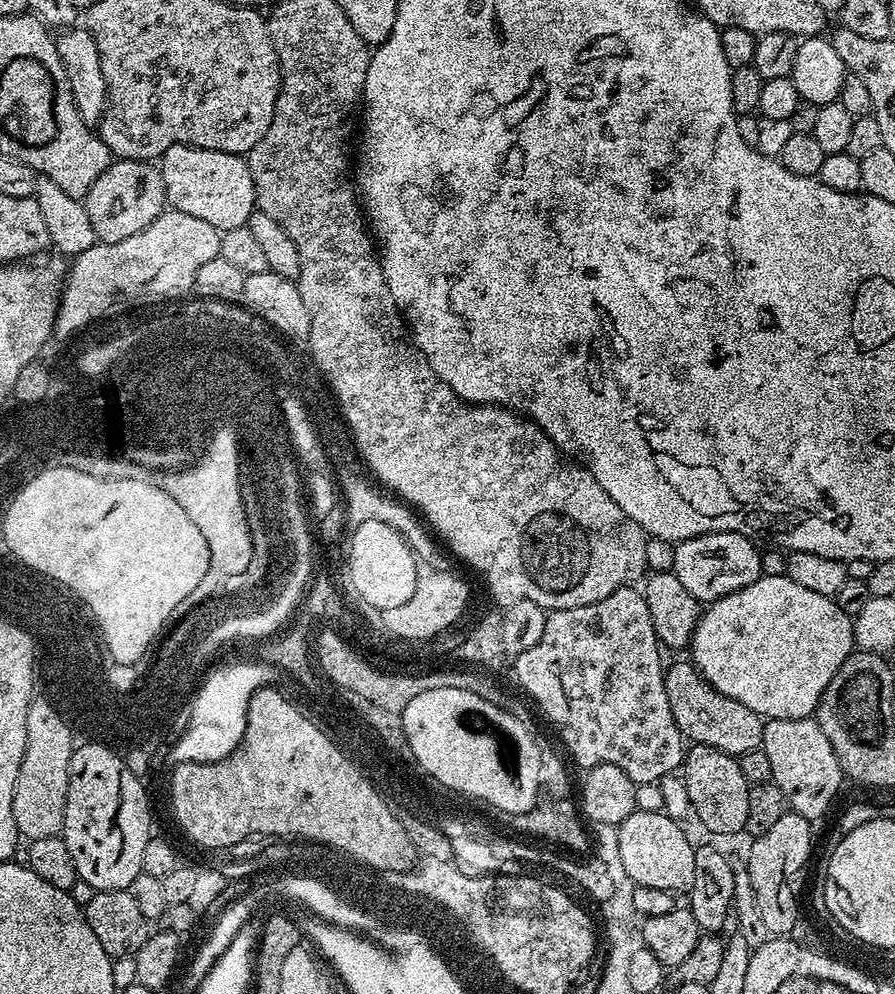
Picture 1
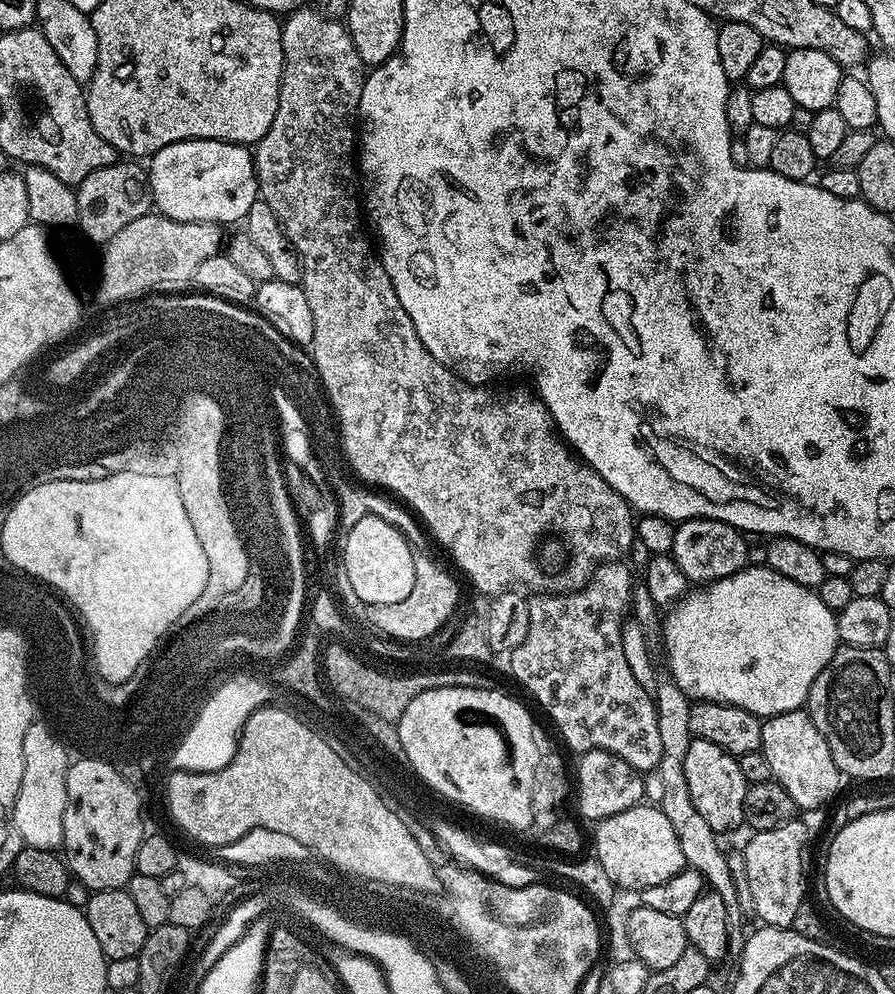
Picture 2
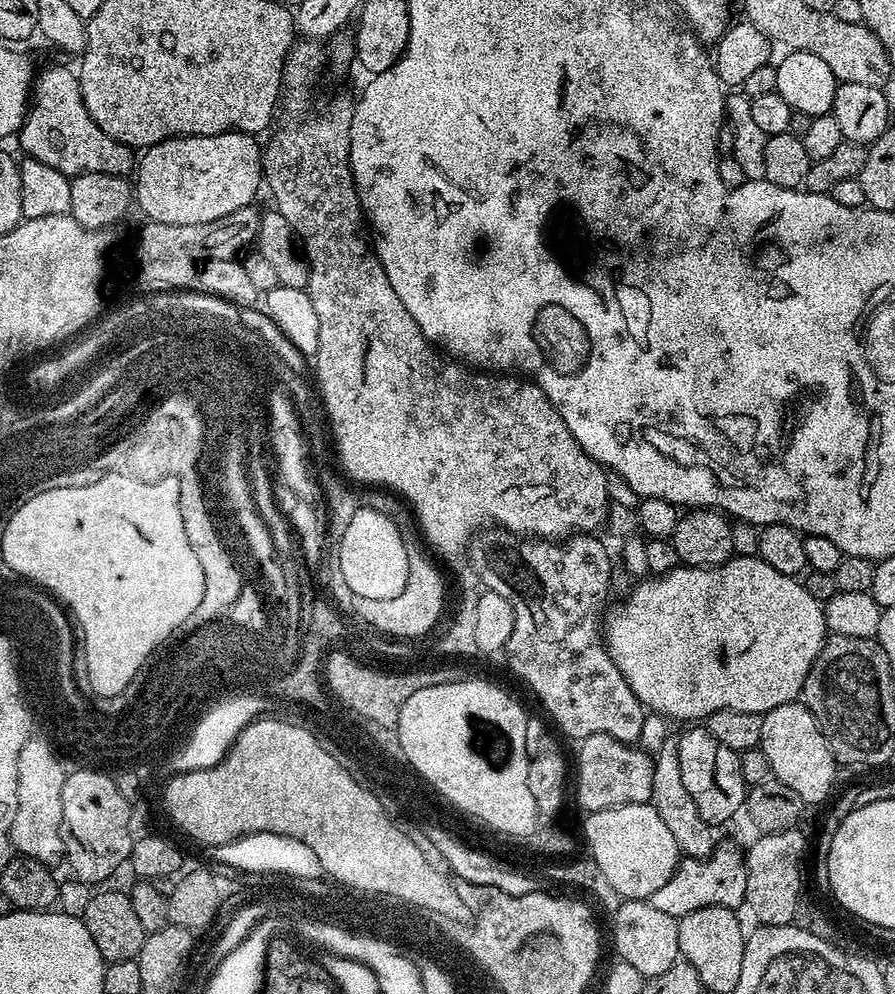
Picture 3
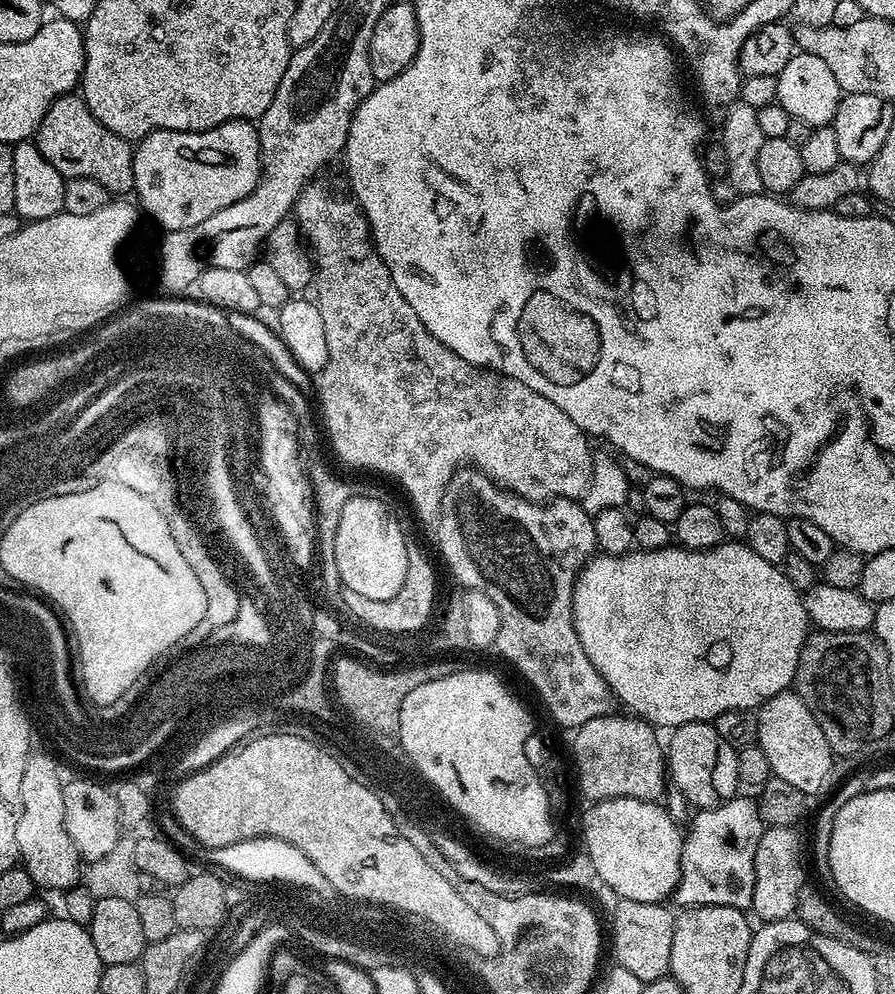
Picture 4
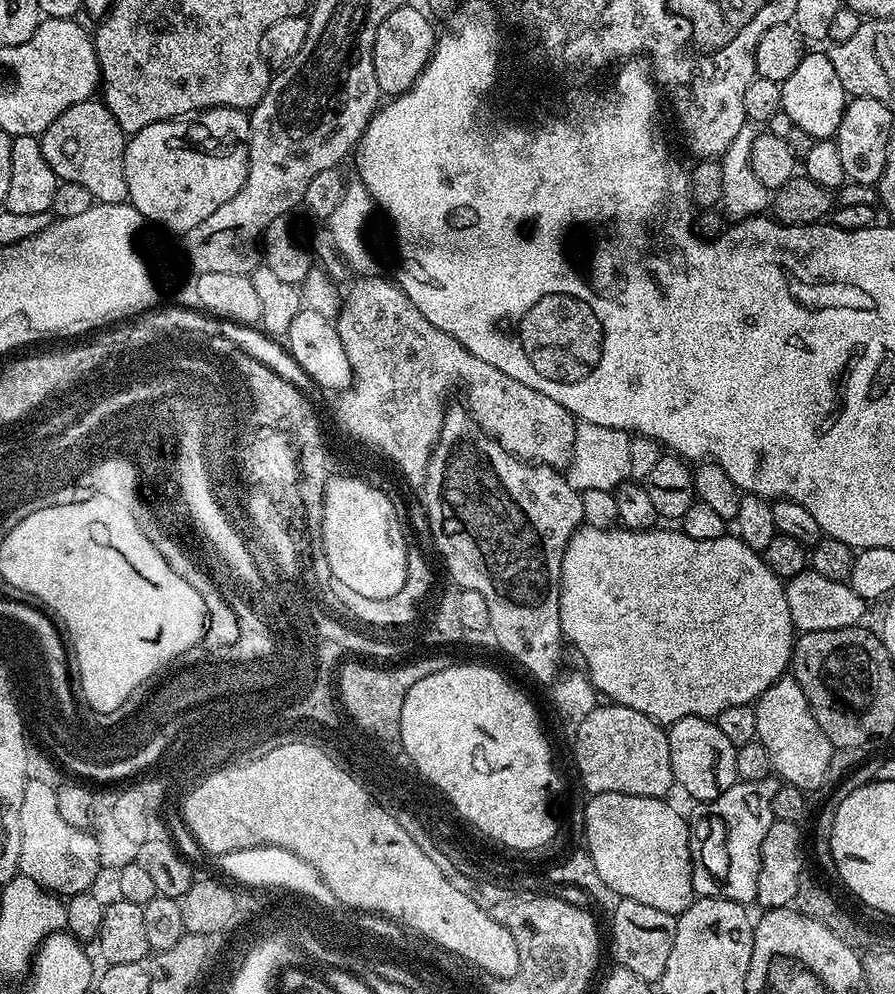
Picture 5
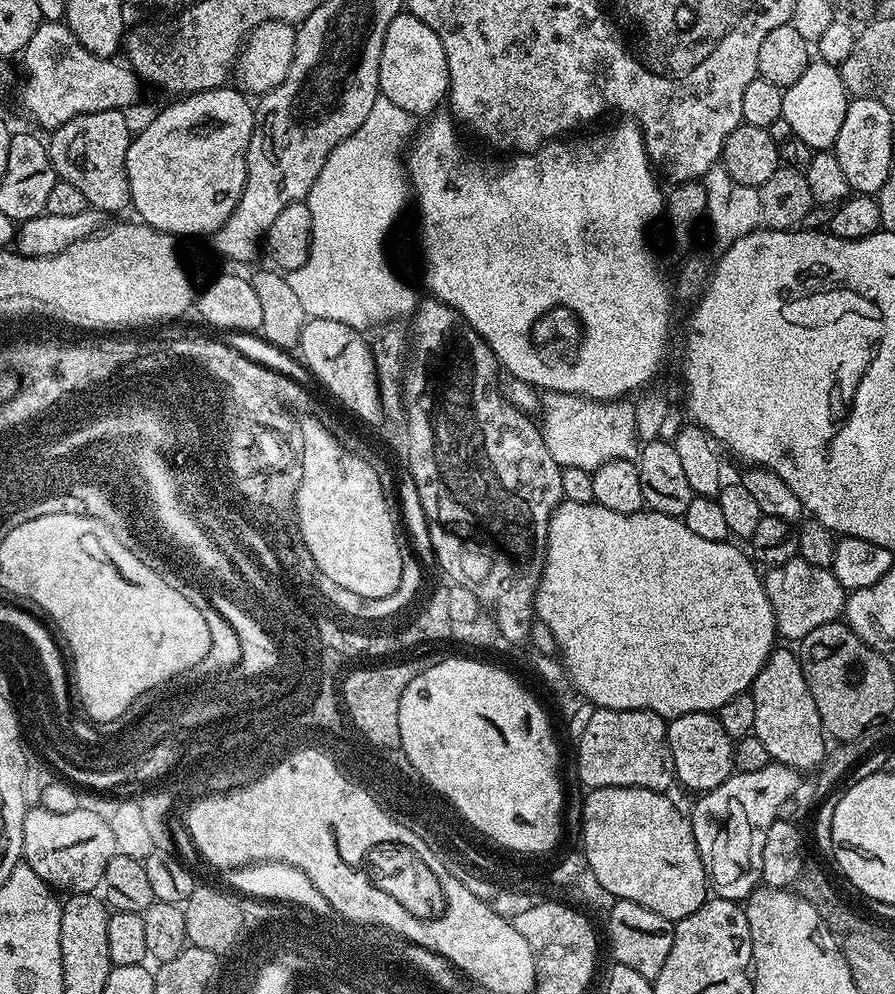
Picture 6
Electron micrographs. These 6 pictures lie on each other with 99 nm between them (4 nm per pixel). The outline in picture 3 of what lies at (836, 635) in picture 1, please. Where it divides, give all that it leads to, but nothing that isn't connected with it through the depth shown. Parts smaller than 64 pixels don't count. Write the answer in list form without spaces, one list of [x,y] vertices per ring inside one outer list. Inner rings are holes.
[[[733,555],[731,560],[713,568],[677,566],[671,568],[669,572],[641,579],[636,586],[637,588],[628,596],[628,604],[620,604],[617,608],[609,607],[607,609],[602,620],[602,631],[604,644],[608,648],[610,658],[614,658],[618,670],[622,670],[622,678],[626,678],[630,690],[634,690],[634,694],[649,713],[657,712],[658,715],[669,716],[672,720],[704,722],[707,721],[710,714],[727,708],[763,714],[774,710],[774,706],[793,703],[803,693],[806,674],[810,674],[810,666],[814,666],[814,662],[824,645],[826,625],[823,603],[814,599],[804,589],[803,583],[797,577],[778,574],[778,570],[774,570],[774,566],[766,566],[766,562],[757,555]]]

